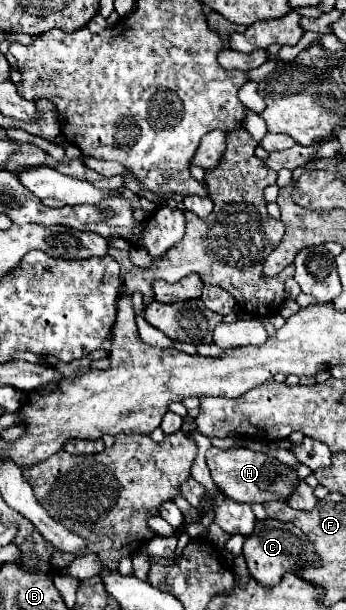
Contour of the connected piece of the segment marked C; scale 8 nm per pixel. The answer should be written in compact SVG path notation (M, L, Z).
M275 519L255 523L255 531L245 539L243 555L251 577L263 585L277 585L285 573L297 573L305 565L315 565L319 559L311 539L301 529Z

